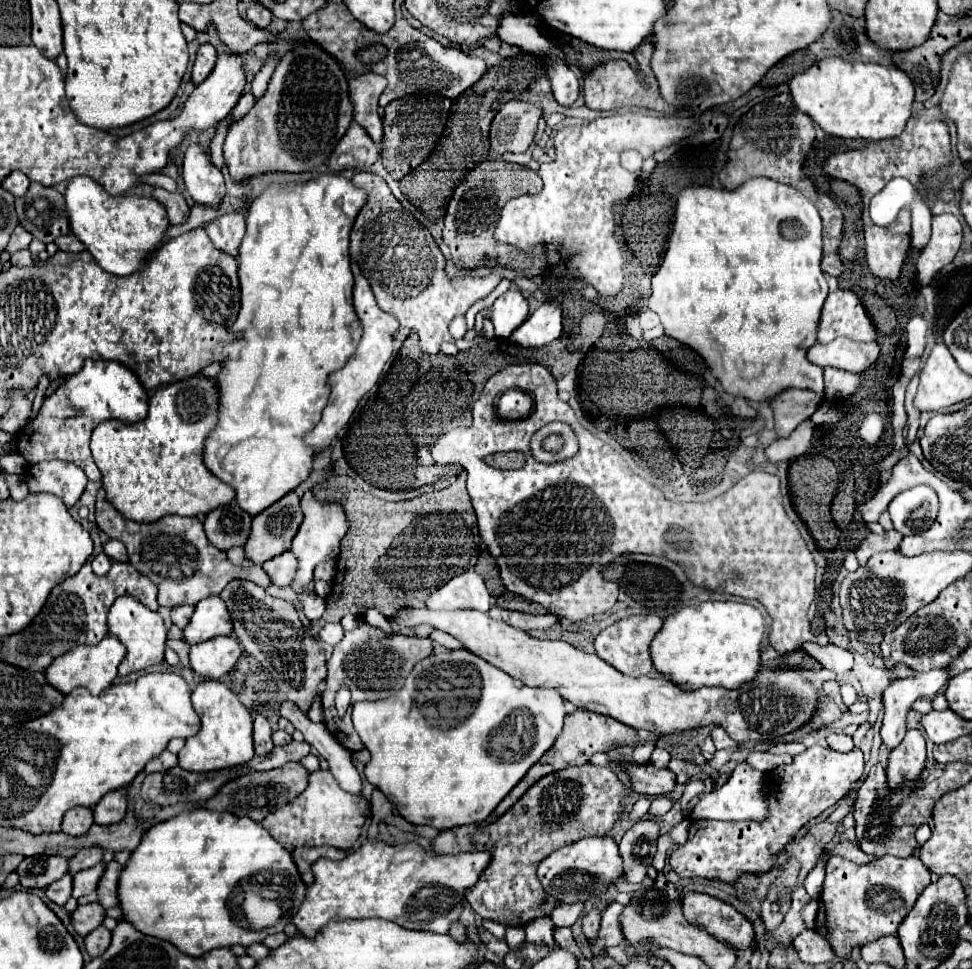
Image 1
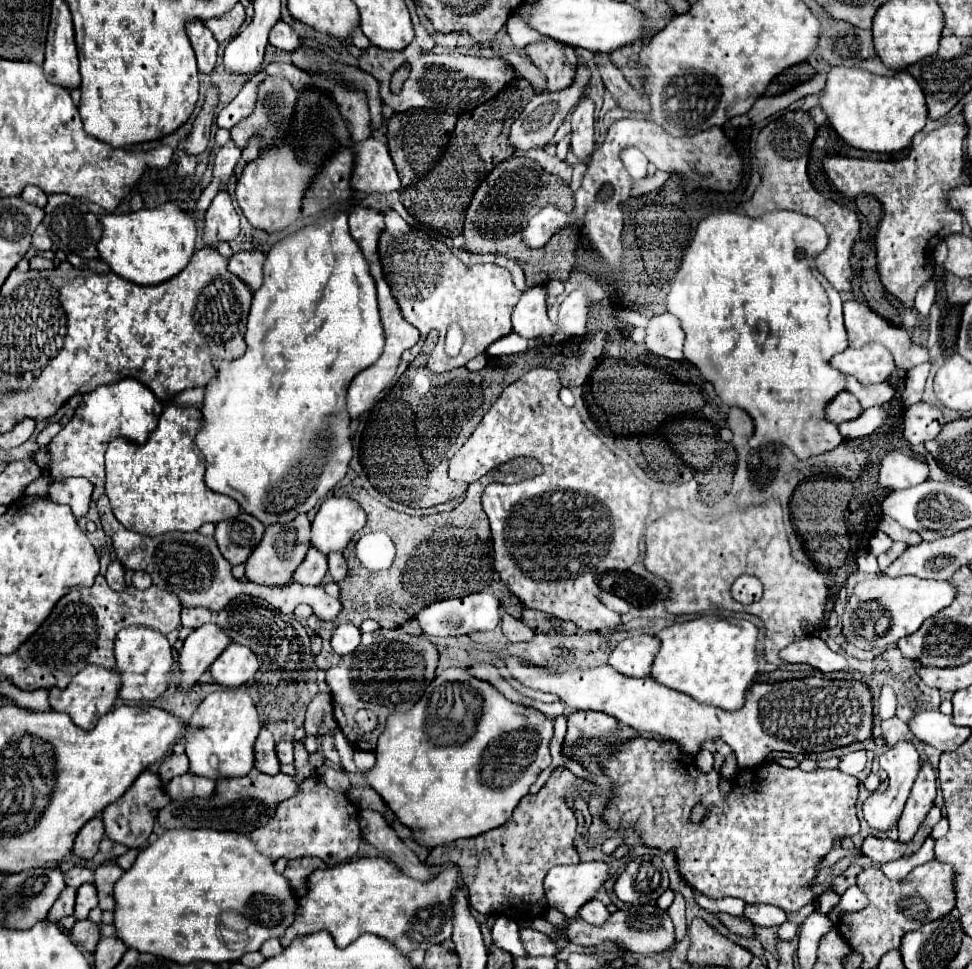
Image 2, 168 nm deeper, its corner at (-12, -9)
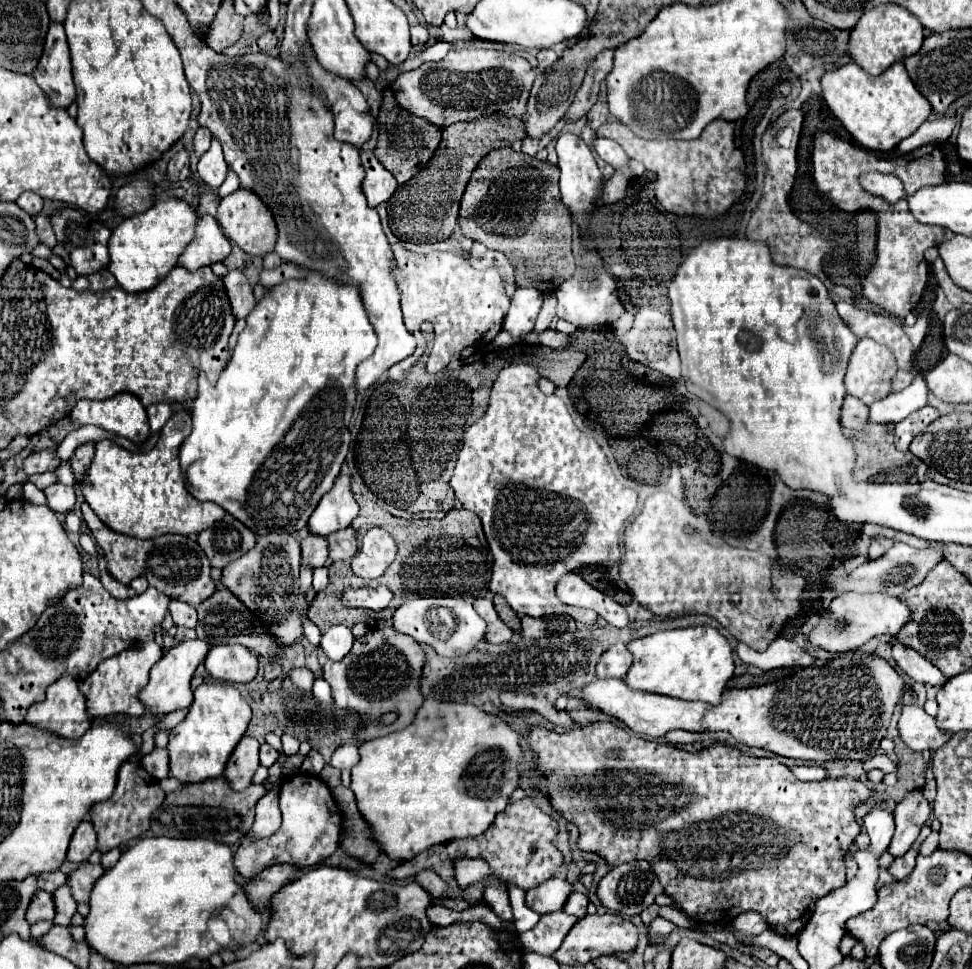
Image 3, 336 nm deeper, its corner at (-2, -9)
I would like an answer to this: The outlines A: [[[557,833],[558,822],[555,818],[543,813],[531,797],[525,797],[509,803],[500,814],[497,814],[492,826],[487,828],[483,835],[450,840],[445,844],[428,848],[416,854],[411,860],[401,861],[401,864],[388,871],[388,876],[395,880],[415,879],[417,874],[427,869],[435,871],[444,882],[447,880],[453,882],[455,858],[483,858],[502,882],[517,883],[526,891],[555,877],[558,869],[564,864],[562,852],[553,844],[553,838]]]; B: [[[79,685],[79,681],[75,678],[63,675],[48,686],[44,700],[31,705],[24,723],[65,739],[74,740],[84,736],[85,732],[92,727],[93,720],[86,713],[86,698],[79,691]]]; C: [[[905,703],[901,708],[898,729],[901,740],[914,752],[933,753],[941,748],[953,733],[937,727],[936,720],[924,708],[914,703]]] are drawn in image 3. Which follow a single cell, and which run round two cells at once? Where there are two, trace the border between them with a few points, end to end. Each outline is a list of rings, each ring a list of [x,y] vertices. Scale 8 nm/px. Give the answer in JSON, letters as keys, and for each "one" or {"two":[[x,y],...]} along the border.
{"A":"one","B":"one","C":"one"}

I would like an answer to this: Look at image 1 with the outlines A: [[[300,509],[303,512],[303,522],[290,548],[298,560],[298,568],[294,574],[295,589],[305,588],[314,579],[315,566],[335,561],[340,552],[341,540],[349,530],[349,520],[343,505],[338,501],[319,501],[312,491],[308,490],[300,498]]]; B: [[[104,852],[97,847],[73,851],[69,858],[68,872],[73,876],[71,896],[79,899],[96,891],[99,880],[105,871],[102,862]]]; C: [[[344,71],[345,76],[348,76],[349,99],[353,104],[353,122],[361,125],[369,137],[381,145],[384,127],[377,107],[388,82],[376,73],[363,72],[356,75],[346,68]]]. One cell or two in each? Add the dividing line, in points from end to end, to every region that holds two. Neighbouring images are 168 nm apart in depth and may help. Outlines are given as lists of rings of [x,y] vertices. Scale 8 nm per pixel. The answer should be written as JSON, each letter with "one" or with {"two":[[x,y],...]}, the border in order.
{"A":"one","B":{"two":[[101,862],[97,862],[89,868],[79,870],[72,875]]},"C":"one"}

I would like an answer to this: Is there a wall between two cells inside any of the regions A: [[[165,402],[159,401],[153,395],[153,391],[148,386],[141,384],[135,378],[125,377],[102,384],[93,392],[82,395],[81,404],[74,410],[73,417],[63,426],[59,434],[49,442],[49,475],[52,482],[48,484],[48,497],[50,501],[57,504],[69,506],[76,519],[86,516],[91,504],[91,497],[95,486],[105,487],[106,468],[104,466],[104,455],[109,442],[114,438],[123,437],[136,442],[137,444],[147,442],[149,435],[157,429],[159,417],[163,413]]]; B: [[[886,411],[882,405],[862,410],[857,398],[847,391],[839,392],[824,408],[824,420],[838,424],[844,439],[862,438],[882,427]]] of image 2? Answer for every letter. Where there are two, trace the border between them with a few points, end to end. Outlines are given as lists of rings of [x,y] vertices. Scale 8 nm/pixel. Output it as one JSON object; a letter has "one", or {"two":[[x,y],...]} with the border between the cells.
{"A":{"two":[[52,480],[63,479],[69,476],[81,476],[86,477],[95,485]]},"B":{"two":[[864,411],[855,417],[842,421],[838,425]]}}

